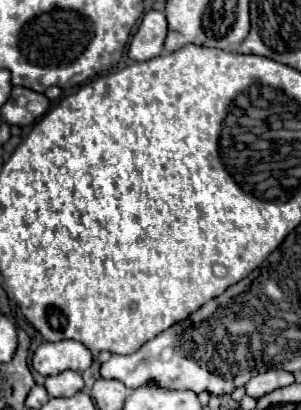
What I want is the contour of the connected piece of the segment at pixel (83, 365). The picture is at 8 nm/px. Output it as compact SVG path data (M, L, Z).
M79 341L41 343L31 359L33 369L45 377L61 371L85 371L91 365L91 351Z

